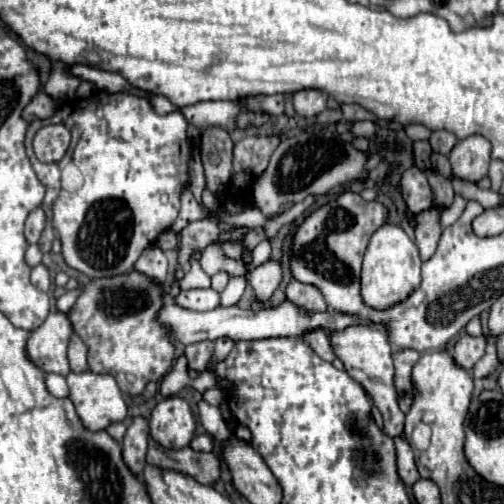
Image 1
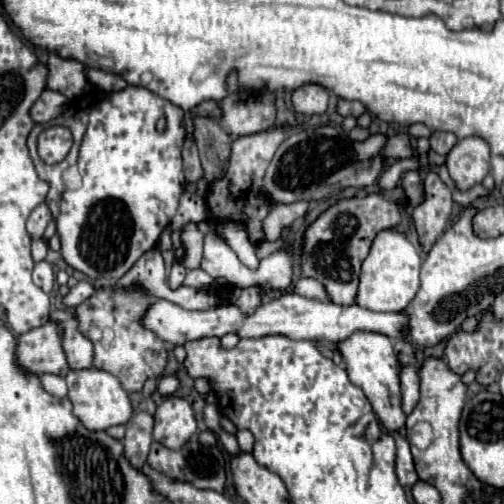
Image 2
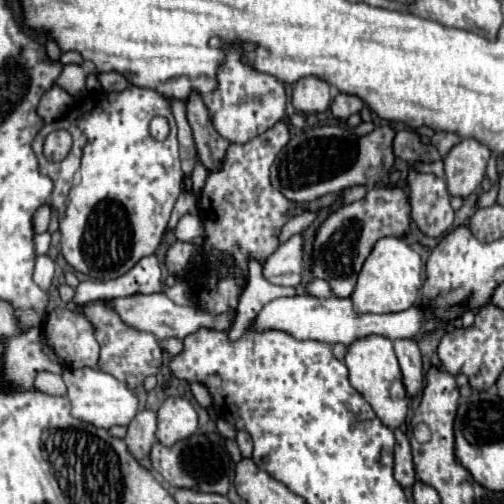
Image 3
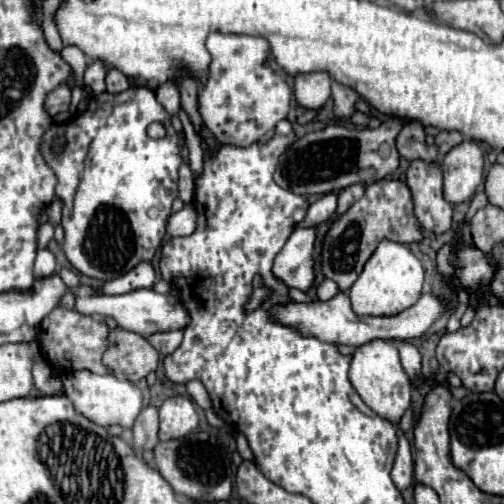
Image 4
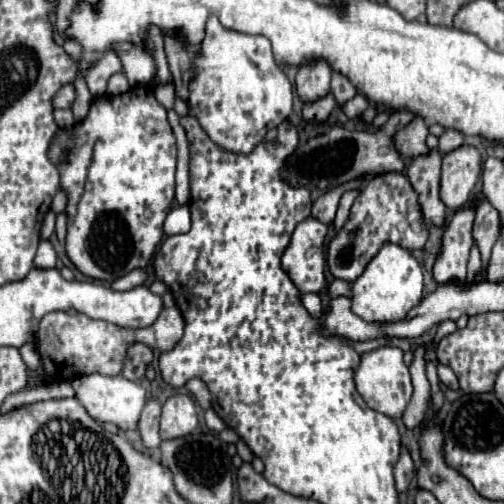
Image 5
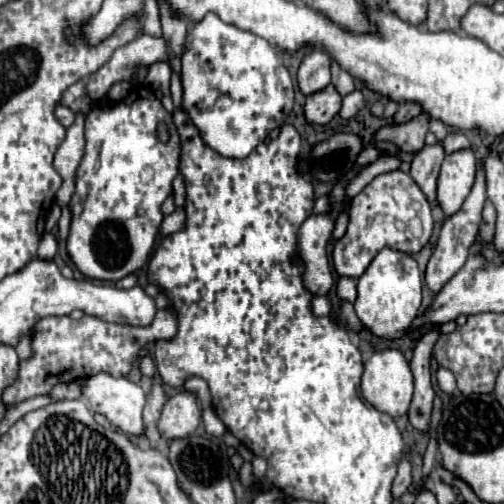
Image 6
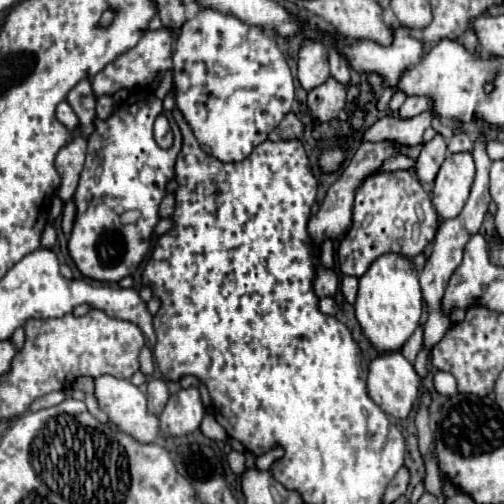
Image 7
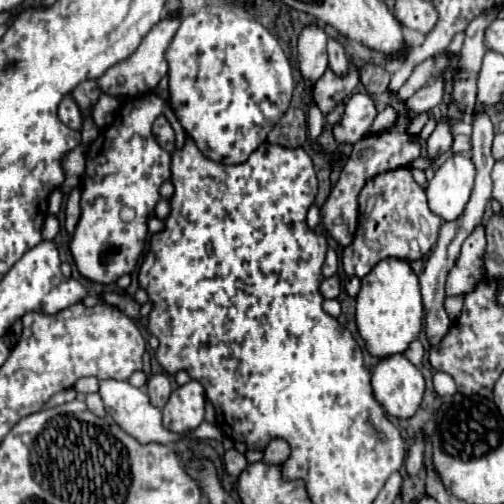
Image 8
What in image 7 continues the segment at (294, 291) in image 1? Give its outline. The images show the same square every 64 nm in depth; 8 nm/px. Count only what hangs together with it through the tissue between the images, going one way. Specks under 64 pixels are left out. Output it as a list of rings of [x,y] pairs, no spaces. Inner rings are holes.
[[[344,276],[344,278],[342,278],[342,284],[340,284],[340,292],[344,294],[344,298],[346,298],[350,304],[354,304],[356,292],[358,292],[358,278],[354,278],[354,276]]]

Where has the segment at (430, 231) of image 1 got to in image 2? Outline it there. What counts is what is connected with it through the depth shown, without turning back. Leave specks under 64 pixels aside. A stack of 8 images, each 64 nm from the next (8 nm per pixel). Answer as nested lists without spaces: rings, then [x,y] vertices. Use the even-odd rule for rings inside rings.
[[[430,172],[424,178],[424,190],[426,200],[418,208],[414,208],[412,218],[422,250],[428,252],[446,228],[448,216],[452,212],[452,194],[436,172]]]

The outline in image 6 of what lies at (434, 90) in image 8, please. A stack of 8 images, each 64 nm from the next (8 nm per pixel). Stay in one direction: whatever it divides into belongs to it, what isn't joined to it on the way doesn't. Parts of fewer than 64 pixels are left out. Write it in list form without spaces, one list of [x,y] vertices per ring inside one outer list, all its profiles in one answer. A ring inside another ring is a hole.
[[[410,102],[410,104],[398,104],[398,110],[396,110],[396,114],[394,114],[392,124],[398,126],[398,124],[404,124],[404,122],[410,122],[410,120],[416,118],[420,112],[422,112],[422,108],[420,108],[418,104],[414,104],[414,102]]]

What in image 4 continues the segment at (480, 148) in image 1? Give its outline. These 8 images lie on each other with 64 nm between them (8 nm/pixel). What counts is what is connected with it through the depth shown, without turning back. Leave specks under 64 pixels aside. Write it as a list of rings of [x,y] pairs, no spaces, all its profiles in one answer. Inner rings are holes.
[[[464,140],[444,156],[442,168],[452,168],[444,172],[444,198],[452,204],[466,202],[484,180],[484,150],[474,140]]]

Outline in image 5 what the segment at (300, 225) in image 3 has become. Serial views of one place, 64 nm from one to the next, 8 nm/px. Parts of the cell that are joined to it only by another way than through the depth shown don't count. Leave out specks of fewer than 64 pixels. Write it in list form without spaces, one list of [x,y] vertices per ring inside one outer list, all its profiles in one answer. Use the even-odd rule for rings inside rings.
[[[344,184],[344,186],[336,186],[336,188],[332,188],[332,190],[328,190],[328,192],[324,192],[314,204],[312,204],[312,218],[316,218],[316,220],[320,220],[320,222],[324,222],[324,224],[330,224],[332,220],[334,220],[334,216],[336,216],[336,208],[338,208],[338,200],[340,200],[340,196],[346,192],[346,190],[350,190],[350,188],[354,188],[354,184]]]

